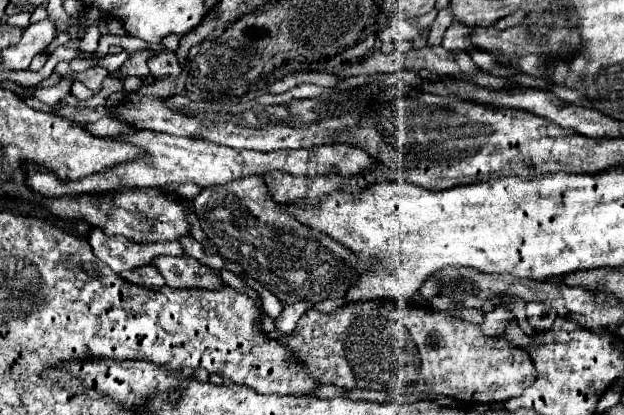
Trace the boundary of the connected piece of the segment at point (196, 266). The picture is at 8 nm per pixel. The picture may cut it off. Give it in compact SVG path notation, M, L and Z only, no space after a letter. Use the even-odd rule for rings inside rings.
M157 256L153 258L157 270L165 278L167 286L173 290L187 290L187 288L221 288L221 280L215 270L203 266L191 256Z

